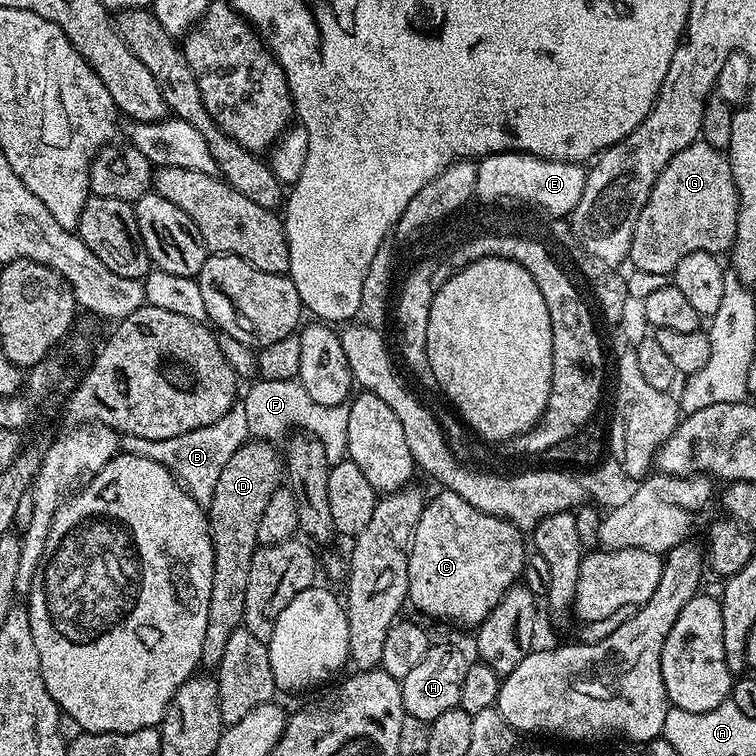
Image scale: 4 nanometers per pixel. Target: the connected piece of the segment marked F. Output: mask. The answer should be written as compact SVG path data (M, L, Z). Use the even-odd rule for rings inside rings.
M257 379L247 386L248 393L243 393L242 403L246 410L246 426L255 439L265 442L283 441L293 430L308 432L326 448L329 462L345 459L348 443L346 426L350 426L348 404L338 406L318 406L310 394L301 386L299 379L265 380ZM292 428L292 429L291 429Z

